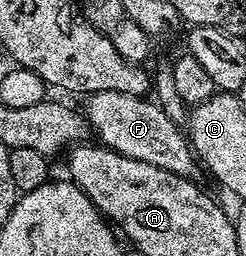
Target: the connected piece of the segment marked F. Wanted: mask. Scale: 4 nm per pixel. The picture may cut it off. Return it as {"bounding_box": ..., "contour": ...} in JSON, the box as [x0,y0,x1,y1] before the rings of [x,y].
{"bounding_box":[84,91,202,180],"contour":[[[120,91],[91,93],[87,100],[86,108],[84,107],[86,121],[95,137],[98,136],[99,138],[96,138],[105,147],[124,154],[125,157],[135,158],[136,161],[151,163],[152,166],[158,166],[162,170],[169,170],[172,174],[178,174],[181,177],[188,177],[193,180],[200,178],[198,176],[202,174],[202,168],[194,155],[193,148],[189,145],[187,135],[179,125],[169,121],[168,116],[155,101],[145,97],[122,94]]]}

